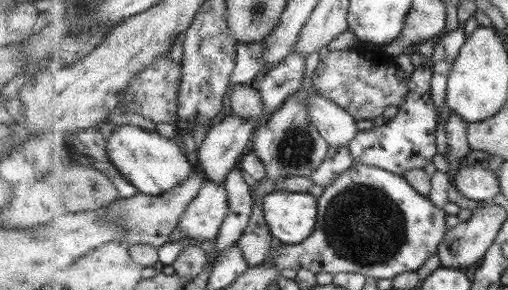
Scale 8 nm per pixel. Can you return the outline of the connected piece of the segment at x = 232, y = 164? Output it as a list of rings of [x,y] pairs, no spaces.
[[[237,115],[225,117],[211,128],[197,152],[207,180],[222,185],[250,149],[256,124]]]

